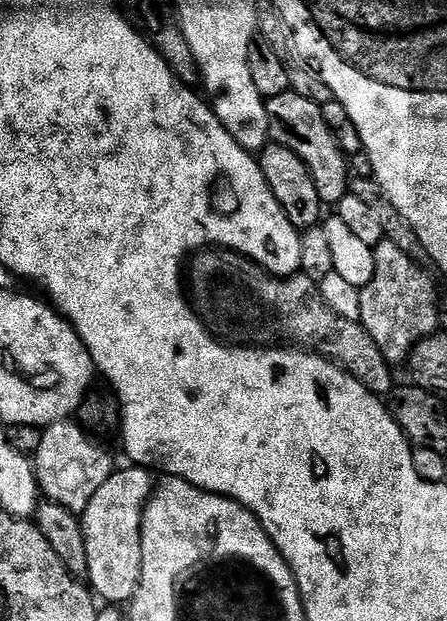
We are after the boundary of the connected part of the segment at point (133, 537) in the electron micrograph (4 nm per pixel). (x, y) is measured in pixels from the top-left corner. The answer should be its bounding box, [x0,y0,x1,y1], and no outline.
[81,465,156,605]

